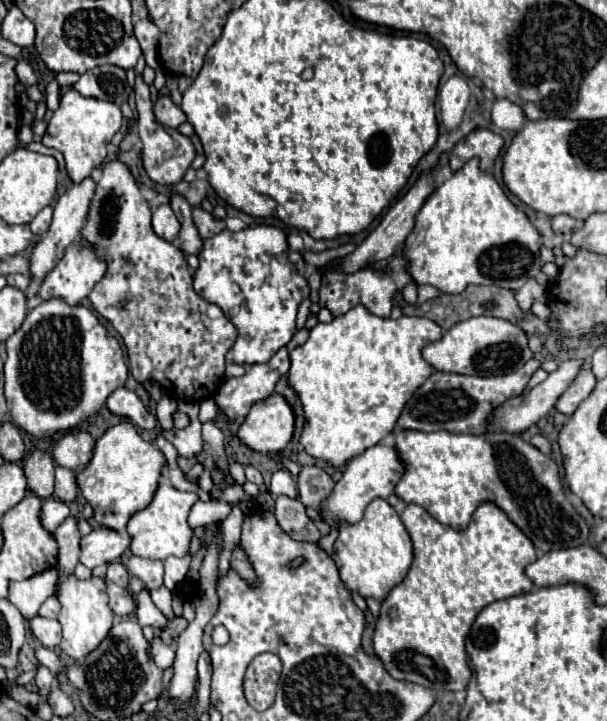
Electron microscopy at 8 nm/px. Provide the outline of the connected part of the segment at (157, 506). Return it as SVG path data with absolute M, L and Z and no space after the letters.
M160 485L152 503L146 509L134 513L132 519L128 521L128 533L132 535L130 545L132 555L160 561L164 561L170 555L186 557L192 541L192 527L188 525L188 513L198 499L200 497L196 493L182 493L170 485Z

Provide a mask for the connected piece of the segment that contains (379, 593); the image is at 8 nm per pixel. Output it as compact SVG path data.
M374 499L366 507L362 521L358 521L356 525L340 527L338 539L332 549L332 559L346 589L356 591L364 599L372 597L382 603L390 589L406 577L412 565L412 541L398 513L384 499Z

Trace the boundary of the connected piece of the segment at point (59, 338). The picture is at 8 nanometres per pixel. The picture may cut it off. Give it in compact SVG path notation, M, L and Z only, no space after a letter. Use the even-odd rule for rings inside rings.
M60 297L42 301L26 315L22 327L10 339L6 339L6 353L4 395L10 405L12 423L38 439L48 439L56 433L76 429L86 419L98 415L106 403L106 397L114 389L124 387L128 377L122 347L118 339L100 323L98 315L86 305L68 305Z

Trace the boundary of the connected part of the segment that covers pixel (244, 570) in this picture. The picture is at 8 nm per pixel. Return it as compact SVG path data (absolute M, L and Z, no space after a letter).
M236 547L236 549L234 549L230 565L232 565L232 567L242 575L242 579L246 579L250 585L254 585L254 583L256 583L256 575L254 575L254 571L252 571L252 567L250 567L250 563L248 563L246 555L242 555L242 549L240 549L240 547Z

